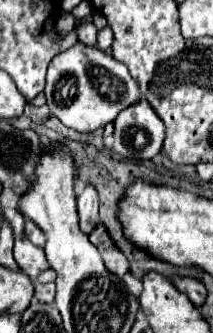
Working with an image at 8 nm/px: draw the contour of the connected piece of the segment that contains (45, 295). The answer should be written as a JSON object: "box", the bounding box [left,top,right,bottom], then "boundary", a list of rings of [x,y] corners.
{"box":[35,282,55,304],"boundary":[[[47,282],[47,284],[35,284],[35,296],[45,302],[45,304],[53,304],[55,298],[55,282]]]}

